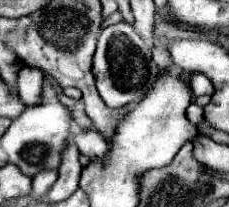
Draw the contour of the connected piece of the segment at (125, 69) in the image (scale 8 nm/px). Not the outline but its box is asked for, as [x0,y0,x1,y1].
[92,22,158,110]

